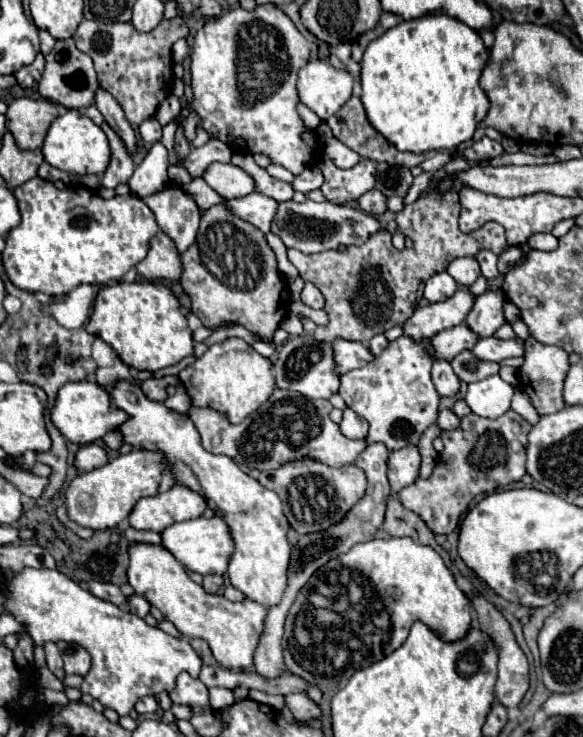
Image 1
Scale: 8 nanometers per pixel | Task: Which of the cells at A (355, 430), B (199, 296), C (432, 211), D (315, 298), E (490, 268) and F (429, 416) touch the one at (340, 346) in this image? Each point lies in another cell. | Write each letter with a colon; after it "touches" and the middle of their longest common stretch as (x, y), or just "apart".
A: apart
B: apart
C: touches (350, 340)
D: apart
E: apart
F: touches (358, 367)

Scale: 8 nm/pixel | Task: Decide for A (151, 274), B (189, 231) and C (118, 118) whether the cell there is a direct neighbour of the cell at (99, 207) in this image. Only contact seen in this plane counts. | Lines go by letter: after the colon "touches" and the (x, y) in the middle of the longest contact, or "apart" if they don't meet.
A: touches (147, 248)
B: touches (152, 212)
C: apart

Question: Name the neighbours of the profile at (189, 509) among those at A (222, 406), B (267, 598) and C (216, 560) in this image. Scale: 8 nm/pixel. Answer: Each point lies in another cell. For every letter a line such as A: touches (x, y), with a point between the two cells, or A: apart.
A: apart
B: touches (194, 491)
C: touches (180, 521)

